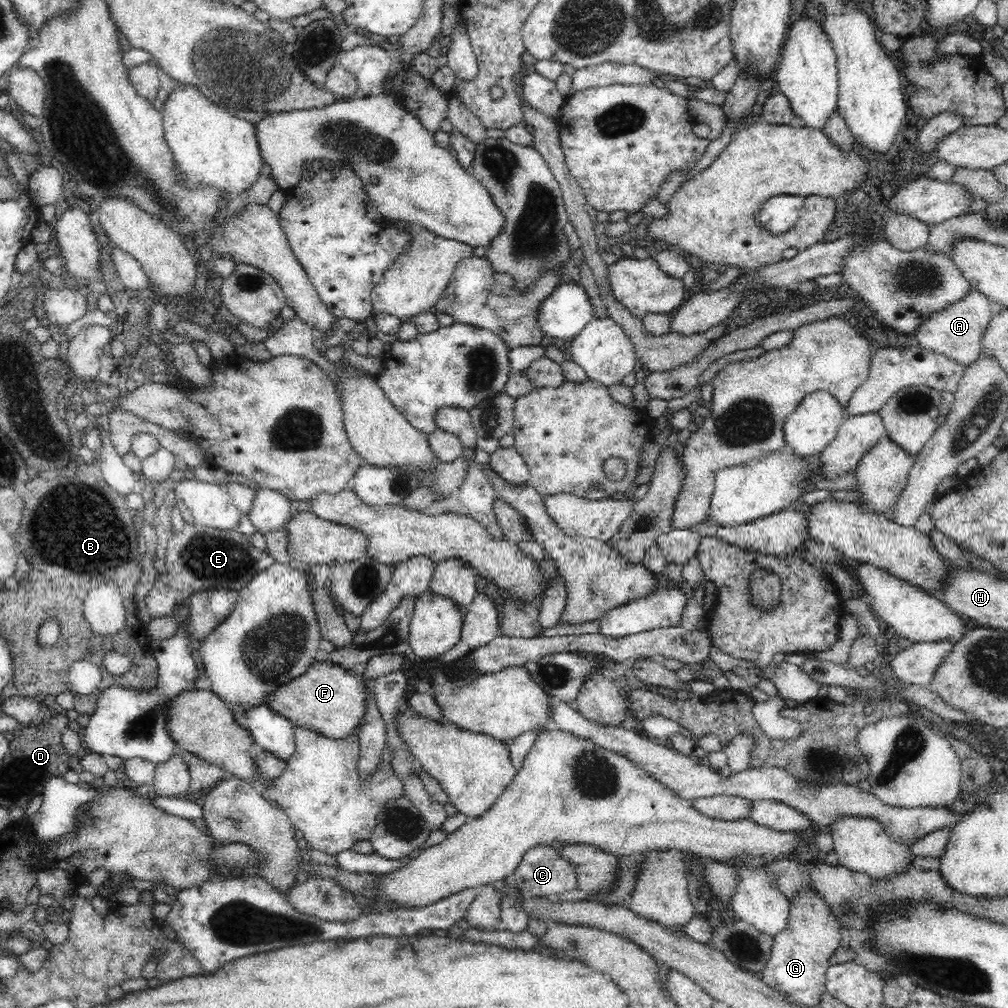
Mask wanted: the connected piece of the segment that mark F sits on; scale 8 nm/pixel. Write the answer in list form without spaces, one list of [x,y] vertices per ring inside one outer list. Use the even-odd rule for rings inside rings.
[[[318,662],[289,683],[278,687],[265,700],[274,712],[285,716],[298,727],[304,727],[332,740],[356,735],[361,727],[367,703],[367,681],[350,671],[330,663]]]

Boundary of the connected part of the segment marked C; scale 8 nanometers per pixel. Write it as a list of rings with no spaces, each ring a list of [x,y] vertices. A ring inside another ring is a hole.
[[[538,844],[526,851],[520,864],[512,874],[514,884],[522,895],[527,897],[556,897],[577,887],[577,872],[574,865],[561,855],[560,848]]]

